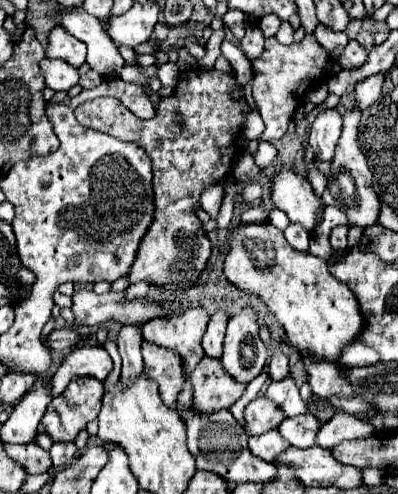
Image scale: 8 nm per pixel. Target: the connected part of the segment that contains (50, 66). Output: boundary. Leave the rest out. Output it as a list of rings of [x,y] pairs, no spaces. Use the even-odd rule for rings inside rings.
[[[42,59],[40,69],[46,79],[46,87],[52,91],[68,91],[78,83],[78,69],[60,59]]]

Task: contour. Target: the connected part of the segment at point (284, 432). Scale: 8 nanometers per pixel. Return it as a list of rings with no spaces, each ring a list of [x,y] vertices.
[[[310,413],[296,415],[296,417],[286,417],[284,423],[280,423],[280,427],[278,427],[280,435],[292,447],[298,447],[298,449],[312,447],[316,443],[318,429],[320,429],[320,421]]]

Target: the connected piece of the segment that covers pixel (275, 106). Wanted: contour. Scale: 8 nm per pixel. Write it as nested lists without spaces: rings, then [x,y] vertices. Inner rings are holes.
[[[306,35],[302,43],[292,45],[282,45],[276,41],[276,37],[266,39],[264,53],[252,63],[252,97],[264,119],[264,131],[258,141],[274,141],[286,133],[294,111],[302,105],[306,87],[324,75],[324,67],[318,67],[318,59],[328,59],[328,53],[320,43],[316,43],[314,35]]]

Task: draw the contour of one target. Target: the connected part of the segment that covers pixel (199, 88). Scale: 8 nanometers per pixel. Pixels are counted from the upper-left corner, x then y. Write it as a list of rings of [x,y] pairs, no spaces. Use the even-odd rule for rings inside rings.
[[[188,67],[182,71],[174,95],[160,99],[156,117],[150,121],[134,117],[114,97],[100,97],[76,107],[74,113],[80,125],[124,141],[134,141],[144,147],[152,159],[156,213],[128,275],[130,283],[148,279],[160,289],[184,293],[186,289],[194,287],[200,273],[204,271],[212,245],[198,217],[194,215],[194,205],[208,185],[226,179],[234,167],[234,161],[242,153],[236,141],[244,123],[244,107],[230,99],[232,87],[238,87],[234,73]],[[176,113],[182,113],[184,127],[176,125]]]

